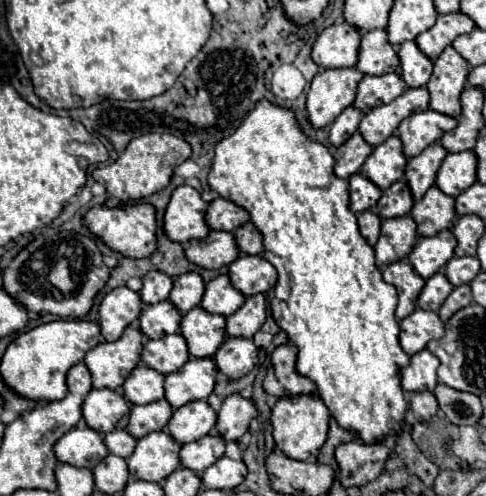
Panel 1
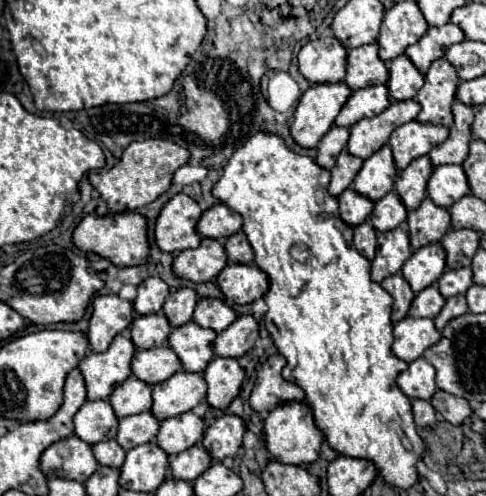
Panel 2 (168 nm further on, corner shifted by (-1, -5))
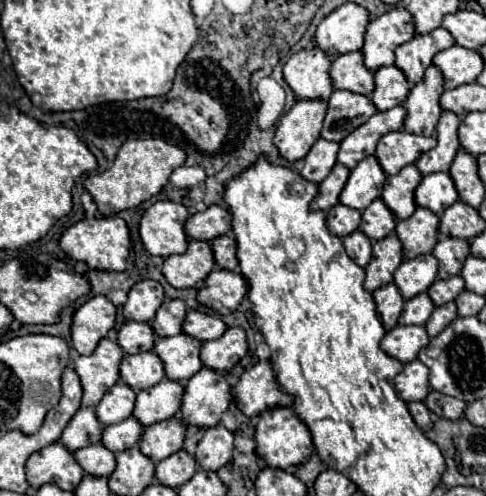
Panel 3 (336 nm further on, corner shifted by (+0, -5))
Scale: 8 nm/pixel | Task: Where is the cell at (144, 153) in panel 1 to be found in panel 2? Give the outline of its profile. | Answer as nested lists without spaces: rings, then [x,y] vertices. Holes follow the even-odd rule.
[[[147,139],[133,141],[125,151],[119,163],[103,173],[89,173],[89,183],[101,193],[105,203],[113,213],[133,211],[155,201],[161,193],[165,193],[171,185],[173,173],[189,161],[189,151],[165,141],[165,139]]]

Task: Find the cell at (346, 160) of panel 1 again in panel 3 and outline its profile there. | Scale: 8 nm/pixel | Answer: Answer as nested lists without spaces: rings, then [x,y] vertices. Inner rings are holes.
[[[336,163],[330,175],[320,183],[318,195],[312,201],[312,209],[322,209],[322,211],[332,209],[338,203],[338,197],[348,181],[348,175],[350,175],[350,169],[344,167],[342,163]]]

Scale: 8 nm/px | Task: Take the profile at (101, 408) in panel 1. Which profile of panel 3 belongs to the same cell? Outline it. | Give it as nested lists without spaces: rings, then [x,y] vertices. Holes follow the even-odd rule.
[[[80,407],[60,439],[64,439],[64,445],[70,451],[78,451],[86,445],[98,443],[102,439],[102,433],[104,433],[104,425],[98,421],[96,411],[88,407]]]

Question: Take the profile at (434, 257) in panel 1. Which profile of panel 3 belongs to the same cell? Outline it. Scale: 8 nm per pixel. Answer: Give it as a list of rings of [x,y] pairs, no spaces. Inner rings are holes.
[[[426,253],[402,261],[402,265],[394,273],[394,283],[398,285],[404,299],[412,299],[414,295],[428,291],[436,275],[438,275],[438,259],[432,253]]]

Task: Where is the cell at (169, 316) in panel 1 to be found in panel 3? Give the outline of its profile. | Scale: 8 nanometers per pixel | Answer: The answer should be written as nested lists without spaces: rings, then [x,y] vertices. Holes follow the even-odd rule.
[[[126,321],[124,327],[118,331],[118,345],[124,349],[124,353],[142,353],[152,351],[156,341],[156,333],[150,327],[150,323],[142,321]]]

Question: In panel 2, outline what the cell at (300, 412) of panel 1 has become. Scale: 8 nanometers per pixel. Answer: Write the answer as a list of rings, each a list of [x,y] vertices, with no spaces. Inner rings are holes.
[[[283,403],[277,405],[265,419],[265,447],[281,463],[287,465],[309,465],[319,457],[319,447],[323,443],[321,431],[315,427],[311,409],[307,403]]]

